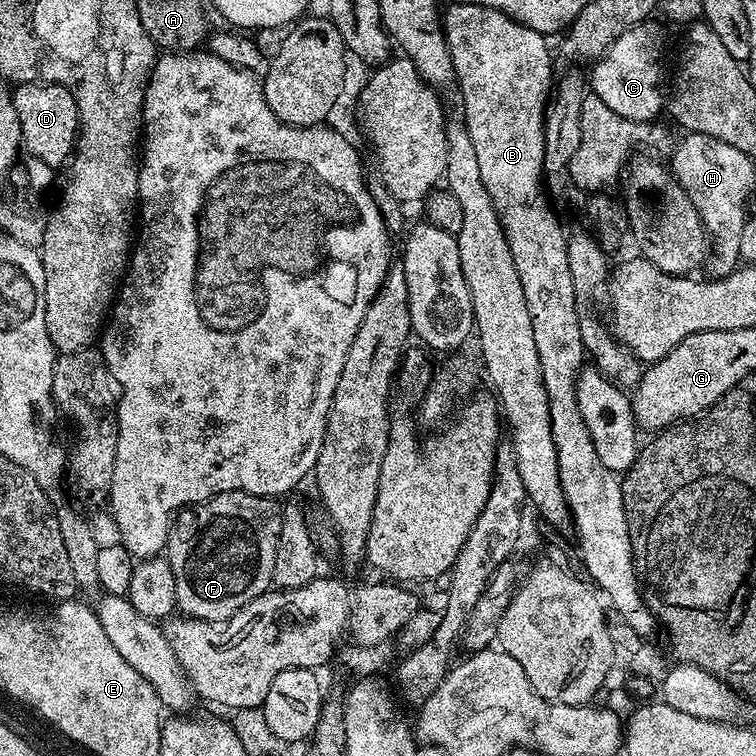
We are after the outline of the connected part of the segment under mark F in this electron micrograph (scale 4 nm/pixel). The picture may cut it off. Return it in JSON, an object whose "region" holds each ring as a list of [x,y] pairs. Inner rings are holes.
{"region":[[[223,492],[176,513],[166,555],[178,586],[176,607],[193,620],[229,620],[242,606],[272,588],[281,505],[271,496]]]}

